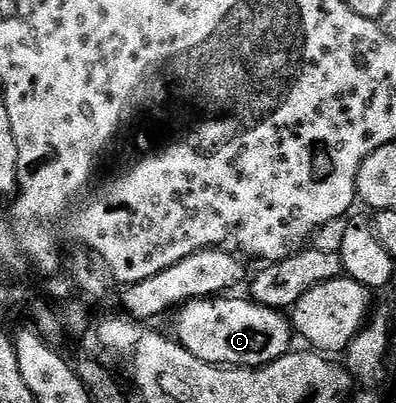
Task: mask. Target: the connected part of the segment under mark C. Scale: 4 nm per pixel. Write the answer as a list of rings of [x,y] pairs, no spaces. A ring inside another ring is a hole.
[[[232,296],[195,298],[179,307],[174,337],[190,356],[198,356],[198,360],[206,360],[211,366],[241,366],[253,370],[293,349],[294,331],[287,313],[266,308],[248,296],[228,297]]]

